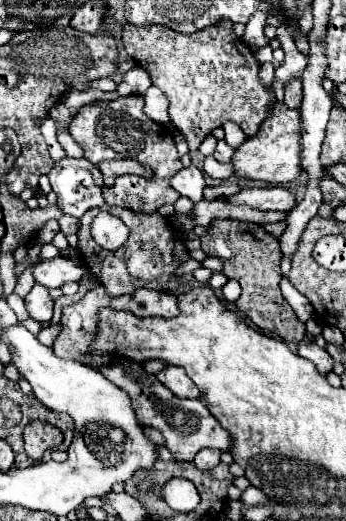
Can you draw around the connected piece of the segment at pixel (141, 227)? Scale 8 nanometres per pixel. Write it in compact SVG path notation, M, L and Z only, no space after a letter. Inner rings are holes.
M101 206L101 208L91 208L83 214L81 218L81 226L77 232L79 238L79 254L83 264L89 268L89 272L105 286L105 292L109 294L109 298L113 296L123 296L123 294L133 294L137 288L151 288L151 290L159 290L159 292L173 292L179 286L179 276L175 274L175 270L179 268L179 262L173 256L175 250L175 240L177 240L177 228L175 224L161 216L159 212L153 214L137 214L137 212L129 212L125 208L113 208L113 206ZM99 212L109 212L113 216L117 216L127 228L129 228L129 238L127 242L115 250L115 252L105 252L105 248L97 246L91 238L89 226L91 220L99 214Z

